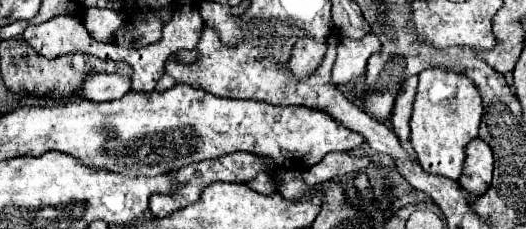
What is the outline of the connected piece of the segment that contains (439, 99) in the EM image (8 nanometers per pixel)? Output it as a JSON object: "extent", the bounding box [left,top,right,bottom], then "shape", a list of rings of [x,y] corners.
{"extent":[411,69,483,181],"shape":[[[425,69],[419,73],[419,87],[411,115],[411,145],[417,161],[427,173],[457,181],[465,161],[465,145],[477,137],[483,115],[477,87],[463,73],[445,73],[443,69]]]}

